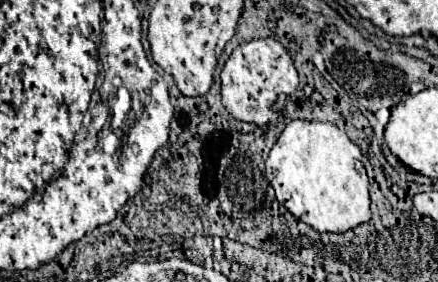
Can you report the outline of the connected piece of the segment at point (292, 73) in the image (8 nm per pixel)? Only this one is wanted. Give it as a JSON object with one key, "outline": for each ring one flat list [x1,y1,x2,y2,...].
{"outline":[[273,37,251,39,239,45,221,71,221,95,225,109,239,121,267,125,273,123,285,107,289,95,297,89,299,75,291,53]]}

